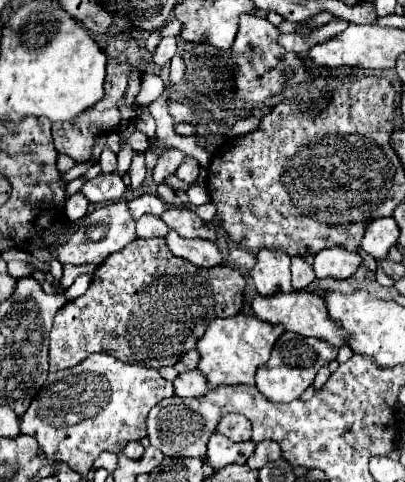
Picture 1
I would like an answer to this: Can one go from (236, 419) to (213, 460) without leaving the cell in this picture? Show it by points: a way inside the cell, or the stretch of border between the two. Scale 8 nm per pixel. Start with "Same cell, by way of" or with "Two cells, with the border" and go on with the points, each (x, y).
Two cells, with the border (217, 431), (220, 434), (227, 436), (228, 438), (230, 438), (230, 440), (233, 440), (234, 442), (242, 443), (247, 442), (251, 439)

